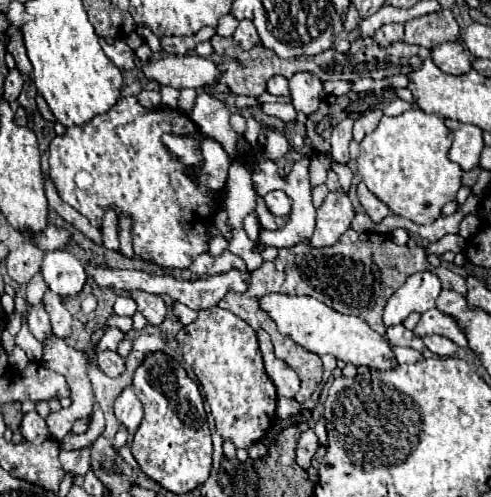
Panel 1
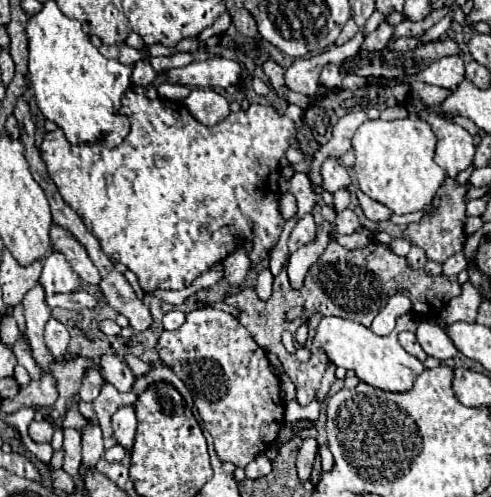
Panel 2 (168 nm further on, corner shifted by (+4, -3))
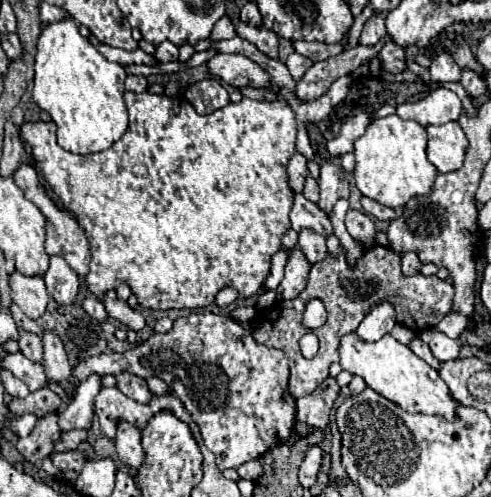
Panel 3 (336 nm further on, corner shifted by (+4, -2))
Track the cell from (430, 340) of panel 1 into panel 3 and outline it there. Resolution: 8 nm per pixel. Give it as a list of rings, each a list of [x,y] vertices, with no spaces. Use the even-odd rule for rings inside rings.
[[[425,328],[425,330],[417,332],[417,336],[431,348],[433,356],[435,356],[439,362],[455,360],[455,358],[459,356],[461,342],[445,336],[443,332],[439,332],[439,330],[435,330],[435,328]]]

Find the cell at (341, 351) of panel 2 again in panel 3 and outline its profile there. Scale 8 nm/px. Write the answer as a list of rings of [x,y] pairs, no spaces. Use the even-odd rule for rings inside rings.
[[[349,332],[339,342],[339,364],[343,370],[361,376],[367,386],[371,386],[381,396],[399,404],[403,410],[421,412],[421,414],[439,414],[447,420],[455,418],[457,400],[451,398],[449,388],[441,382],[437,370],[433,370],[425,360],[415,356],[409,346],[401,344],[393,336],[385,336],[377,342],[365,342],[357,336],[357,332]]]

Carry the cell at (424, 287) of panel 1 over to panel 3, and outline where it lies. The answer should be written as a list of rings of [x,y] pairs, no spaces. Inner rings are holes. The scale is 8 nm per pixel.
[[[383,302],[379,306],[375,306],[359,324],[359,328],[355,330],[359,334],[361,340],[365,342],[375,342],[381,340],[385,334],[389,334],[393,330],[393,326],[397,324],[395,320],[395,308],[391,302]]]

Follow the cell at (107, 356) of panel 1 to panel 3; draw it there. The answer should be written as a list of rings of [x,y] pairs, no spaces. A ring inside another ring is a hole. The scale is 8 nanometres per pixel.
[[[121,372],[115,378],[117,378],[117,388],[125,396],[129,396],[129,398],[133,398],[137,402],[149,402],[151,392],[149,392],[149,388],[147,388],[143,378],[137,378],[135,374],[129,374],[129,372]]]

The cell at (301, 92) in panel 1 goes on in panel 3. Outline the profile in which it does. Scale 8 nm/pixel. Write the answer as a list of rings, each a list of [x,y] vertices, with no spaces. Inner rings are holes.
[[[293,52],[293,54],[289,54],[289,58],[287,58],[285,66],[289,68],[289,72],[291,72],[293,80],[297,82],[297,80],[301,80],[301,78],[303,78],[303,74],[313,66],[313,62],[311,62],[309,58],[305,58],[305,56],[301,56],[301,54]]]

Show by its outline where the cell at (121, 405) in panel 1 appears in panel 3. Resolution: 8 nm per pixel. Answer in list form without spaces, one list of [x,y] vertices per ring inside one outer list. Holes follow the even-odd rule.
[[[121,420],[117,426],[115,448],[123,464],[131,468],[139,468],[143,462],[143,448],[141,448],[141,432],[137,426]]]

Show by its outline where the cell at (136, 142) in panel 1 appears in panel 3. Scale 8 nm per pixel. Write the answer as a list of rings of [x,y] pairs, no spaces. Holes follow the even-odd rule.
[[[147,90],[141,94],[125,92],[125,106],[129,110],[129,130],[123,134],[121,140],[117,140],[109,150],[97,152],[97,154],[85,154],[75,156],[67,150],[63,150],[57,144],[57,126],[55,122],[25,122],[21,126],[23,140],[31,146],[33,158],[37,162],[37,168],[41,176],[47,180],[47,184],[55,190],[55,194],[61,198],[63,206],[73,212],[79,226],[85,230],[91,246],[91,272],[85,276],[87,286],[95,296],[103,298],[107,290],[115,290],[121,282],[127,282],[131,286],[131,292],[139,298],[139,304],[143,308],[151,310],[169,310],[169,308],[201,308],[215,302],[215,296],[221,288],[233,286],[237,288],[239,296],[247,298],[261,290],[265,278],[269,276],[271,256],[281,248],[281,236],[285,230],[291,228],[289,222],[289,210],[293,204],[293,192],[287,186],[287,162],[295,154],[295,136],[297,136],[297,122],[293,124],[293,110],[283,100],[251,100],[243,98],[241,102],[233,104],[229,102],[225,108],[215,110],[213,114],[199,116],[193,106],[183,98],[171,98],[171,96],[155,96]]]

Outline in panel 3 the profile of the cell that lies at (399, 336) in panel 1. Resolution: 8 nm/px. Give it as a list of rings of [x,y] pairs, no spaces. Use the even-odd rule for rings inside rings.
[[[417,336],[409,342],[409,348],[411,348],[419,358],[423,358],[431,368],[435,368],[435,370],[437,370],[437,366],[441,366],[441,362],[439,362],[437,358],[433,358],[433,354],[431,354],[429,346],[425,346],[425,342],[421,342]]]

